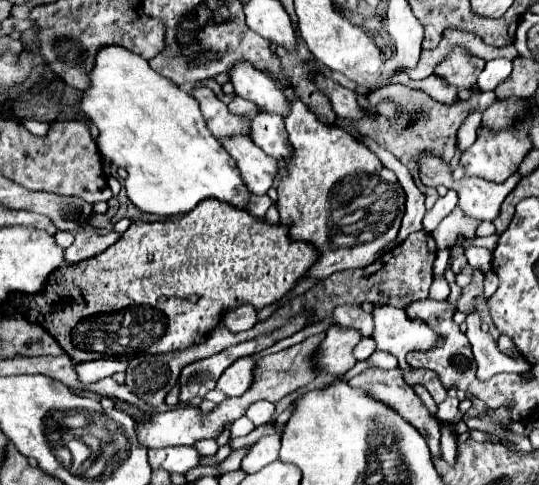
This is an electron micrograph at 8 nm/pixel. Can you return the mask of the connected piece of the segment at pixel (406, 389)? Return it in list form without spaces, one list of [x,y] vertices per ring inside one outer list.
[[[368,369],[368,371],[364,371],[364,373],[360,373],[360,375],[352,377],[352,379],[348,379],[348,383],[354,389],[364,389],[372,399],[378,399],[380,403],[388,403],[388,407],[392,411],[396,411],[398,415],[402,415],[402,419],[406,419],[414,429],[418,429],[422,433],[422,437],[428,441],[432,459],[440,457],[440,427],[438,427],[438,421],[428,413],[428,409],[418,399],[418,395],[412,391],[412,387],[402,379],[402,373],[400,371]]]

